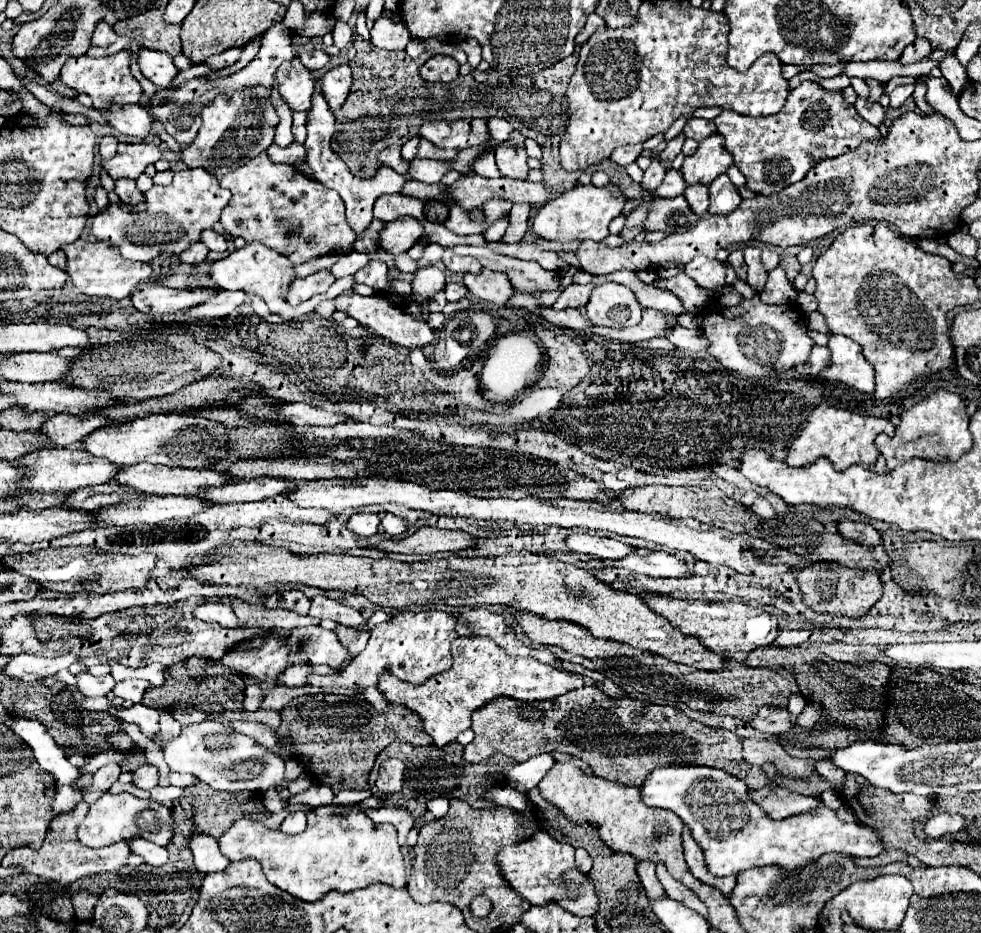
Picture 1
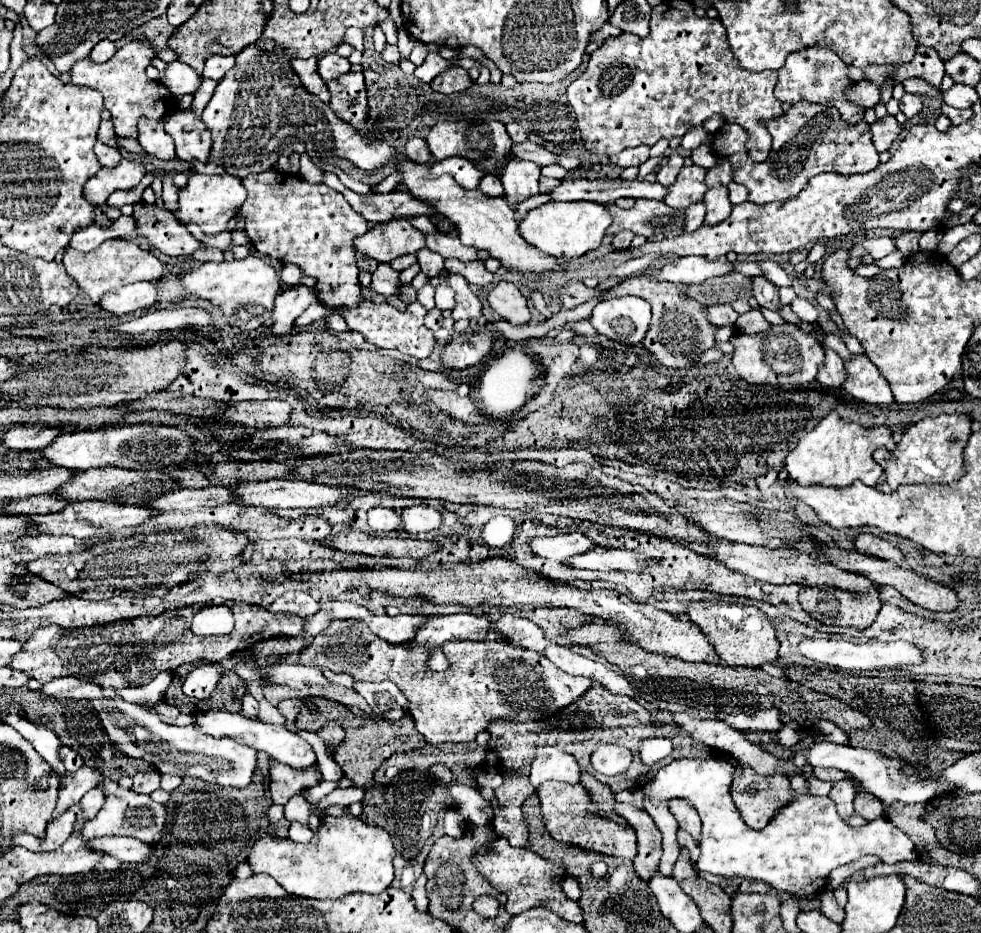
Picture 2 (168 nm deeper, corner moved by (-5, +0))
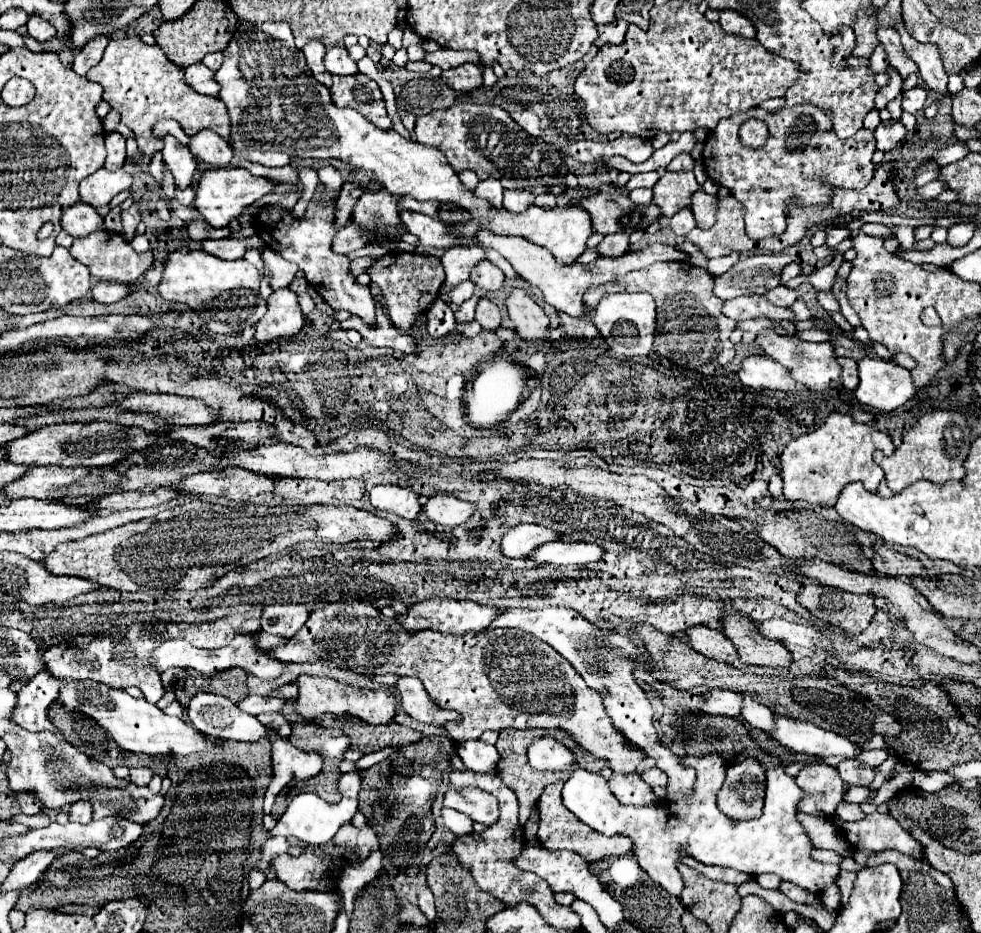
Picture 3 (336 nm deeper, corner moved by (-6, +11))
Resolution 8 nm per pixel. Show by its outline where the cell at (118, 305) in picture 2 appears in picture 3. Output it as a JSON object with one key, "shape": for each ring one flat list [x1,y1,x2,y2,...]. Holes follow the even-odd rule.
{"shape":[[99,281,91,289,91,295,93,295,93,301,109,305,109,303,123,299,129,291,131,291,131,285,123,285,123,283,115,283,115,281]]}

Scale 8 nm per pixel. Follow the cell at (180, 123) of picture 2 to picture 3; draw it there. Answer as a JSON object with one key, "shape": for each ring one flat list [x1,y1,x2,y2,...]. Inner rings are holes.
{"shape":[[203,129,195,137,191,137,191,153,199,161,213,167,227,167,233,159,233,151,225,143,225,139,209,129]]}

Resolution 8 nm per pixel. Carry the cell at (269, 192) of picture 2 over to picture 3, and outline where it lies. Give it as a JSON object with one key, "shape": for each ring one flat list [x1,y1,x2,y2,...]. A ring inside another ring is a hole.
{"shape":[[317,187,305,219,293,219,291,211,283,207,261,207,257,215,257,233,265,241,267,247,277,251,287,261,293,261,299,265,299,269,305,273,307,281,317,289,317,293,325,299,327,305,331,305,335,311,349,311,357,317,361,317,367,325,375,325,375,301,371,297,369,287,357,285,355,277,349,275,349,261,345,255,337,255,331,251,331,239,337,233,337,227,333,223,333,209,335,201,329,205,323,205,319,201,321,187]]}

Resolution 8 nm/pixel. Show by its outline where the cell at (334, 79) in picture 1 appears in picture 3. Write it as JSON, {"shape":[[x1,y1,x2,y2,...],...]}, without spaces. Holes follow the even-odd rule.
{"shape":[[363,73,339,77,333,75,331,99,337,107,351,107,359,111,367,121,371,121,379,129,393,129,391,117,385,109,385,99,381,95,379,85]]}

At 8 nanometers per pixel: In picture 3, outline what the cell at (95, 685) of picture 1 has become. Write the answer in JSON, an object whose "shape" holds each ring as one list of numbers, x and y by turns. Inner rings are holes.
{"shape":[[39,673,17,693,17,705,13,707,11,721,27,731,45,731,47,709,55,701,63,681,49,673]]}

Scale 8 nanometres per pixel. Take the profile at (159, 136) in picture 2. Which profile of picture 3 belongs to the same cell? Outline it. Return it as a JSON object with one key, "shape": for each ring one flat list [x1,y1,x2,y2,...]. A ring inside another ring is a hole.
{"shape":[[163,137,163,161,175,179,177,189,187,189,193,185,193,177,199,171,199,163,187,147,183,147,175,137]]}

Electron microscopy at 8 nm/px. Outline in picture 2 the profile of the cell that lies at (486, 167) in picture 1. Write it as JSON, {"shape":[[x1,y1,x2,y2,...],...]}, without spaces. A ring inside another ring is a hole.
{"shape":[[484,176,478,188,480,188,486,196,494,196,494,198,500,196,500,194,504,194,504,188,502,188,498,176]]}

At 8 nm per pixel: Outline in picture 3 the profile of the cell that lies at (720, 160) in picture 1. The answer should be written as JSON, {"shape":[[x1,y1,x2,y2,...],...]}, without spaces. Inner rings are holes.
{"shape":[[693,171,665,173,653,187,653,203,663,217,673,217,689,205,689,197,699,189]]}

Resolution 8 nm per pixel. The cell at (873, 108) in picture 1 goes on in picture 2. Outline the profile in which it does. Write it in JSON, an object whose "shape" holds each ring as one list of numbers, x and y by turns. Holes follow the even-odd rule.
{"shape":[[884,116,880,120,876,120,872,126,870,126,870,132,872,132,872,142,876,146,878,152,884,152,892,146,892,142,896,140,896,136,900,134,900,124,896,122,894,116]]}

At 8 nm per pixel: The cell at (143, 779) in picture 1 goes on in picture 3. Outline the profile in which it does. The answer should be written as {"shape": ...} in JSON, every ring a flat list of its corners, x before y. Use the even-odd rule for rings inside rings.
{"shape":[[141,767,141,769,131,769,127,779,129,779,129,783,133,783,133,785,141,787,141,785,147,785,147,783,151,781,151,777,153,777,153,771,151,771,151,769]]}

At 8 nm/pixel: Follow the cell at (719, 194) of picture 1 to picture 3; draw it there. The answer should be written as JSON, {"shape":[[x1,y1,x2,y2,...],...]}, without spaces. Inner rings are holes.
{"shape":[[703,191,693,193,689,209,691,209,691,213,693,213,693,217,695,217,699,229,709,229,709,227,713,227,713,223,715,223,715,213,717,213,715,207,717,207,717,197,715,197,715,195,707,195,707,193,703,193]]}

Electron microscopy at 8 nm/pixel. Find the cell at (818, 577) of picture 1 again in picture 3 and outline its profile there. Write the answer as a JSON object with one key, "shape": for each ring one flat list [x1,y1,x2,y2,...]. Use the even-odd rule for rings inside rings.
{"shape":[[807,583,801,587,797,601,817,619,841,627,847,639,857,637,875,615,871,595,853,595,825,585]]}

